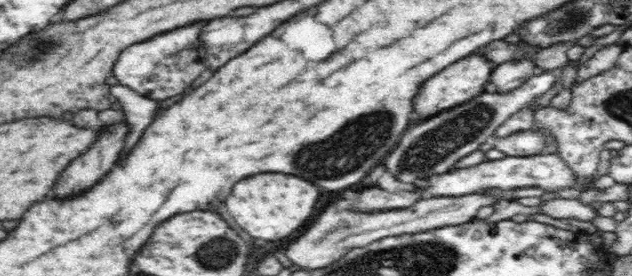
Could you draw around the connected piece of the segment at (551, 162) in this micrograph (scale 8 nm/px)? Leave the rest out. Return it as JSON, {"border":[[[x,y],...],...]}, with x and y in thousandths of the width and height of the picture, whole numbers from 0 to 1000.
{"border":[[[850,558],[834,569],[799,565],[786,580],[766,580],[753,598],[723,609],[704,620],[704,630],[682,634],[679,656],[672,656],[669,678],[655,678],[657,688],[672,699],[669,714],[726,714],[755,696],[777,688],[813,688],[821,678],[856,678],[866,685],[866,696],[875,685],[894,685],[903,678],[913,641],[903,620],[903,609],[894,594],[881,558]]]}

